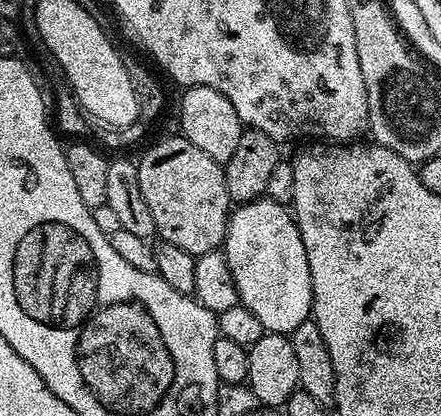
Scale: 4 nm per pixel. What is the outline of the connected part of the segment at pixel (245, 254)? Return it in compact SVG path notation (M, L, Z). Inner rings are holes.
M265 196L235 205L226 223L224 253L238 289L239 303L260 319L260 324L264 324L267 332L289 336L296 328L300 328L300 324L308 321L314 304L312 272L308 268L308 252L304 252L304 240L298 231L298 223L287 207Z

